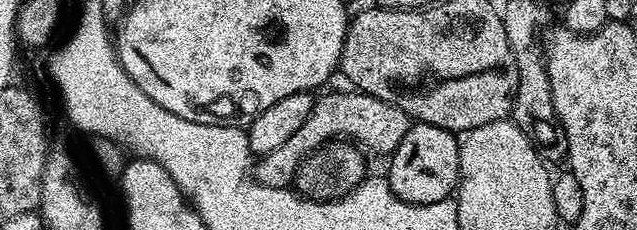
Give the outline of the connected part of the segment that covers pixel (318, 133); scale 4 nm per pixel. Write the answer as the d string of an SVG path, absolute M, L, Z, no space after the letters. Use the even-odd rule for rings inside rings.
M362 92L350 93L320 93L315 98L315 106L311 110L309 120L305 120L305 124L301 124L301 128L297 128L297 132L293 132L293 136L289 136L289 140L281 144L281 148L262 155L254 163L255 181L269 188L290 187L303 159L332 140L350 140L362 147L364 151L372 150L375 154L390 156L397 148L397 144L401 144L407 129L413 124L412 119L408 118L405 112L401 112L401 108L377 96L369 96Z

